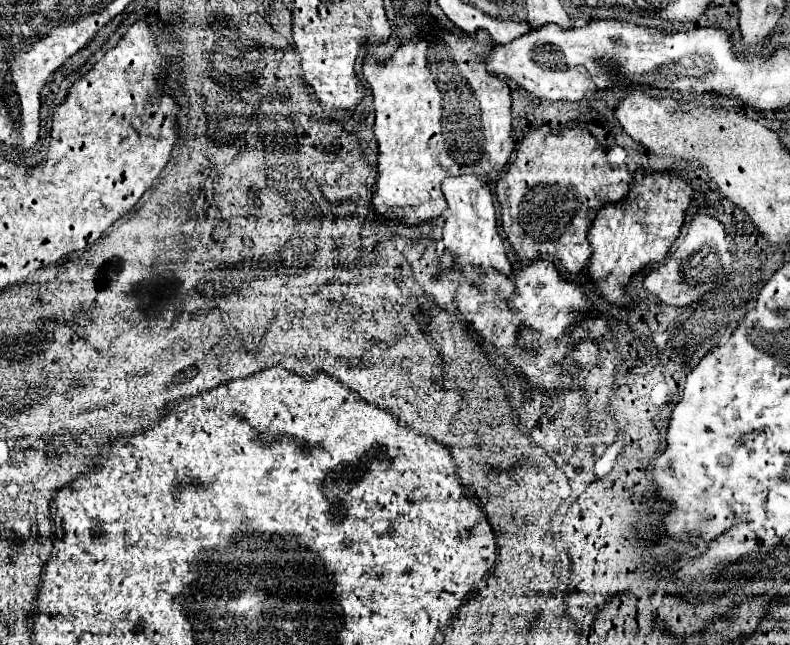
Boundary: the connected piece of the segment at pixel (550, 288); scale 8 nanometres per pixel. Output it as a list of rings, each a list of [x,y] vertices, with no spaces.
[[[535,260],[527,268],[515,270],[511,280],[517,286],[515,298],[511,298],[511,310],[521,314],[525,324],[537,332],[543,330],[561,330],[565,332],[577,318],[587,318],[585,314],[591,310],[589,302],[585,300],[581,288],[577,284],[567,282],[551,262]]]

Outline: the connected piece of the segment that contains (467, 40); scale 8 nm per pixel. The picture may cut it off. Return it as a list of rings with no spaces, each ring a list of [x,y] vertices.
[[[431,28],[421,40],[401,44],[393,58],[383,64],[375,62],[375,58],[365,60],[363,74],[375,98],[373,128],[379,142],[377,182],[371,202],[375,224],[403,222],[407,226],[419,226],[431,222],[447,210],[441,192],[443,178],[473,174],[483,180],[493,180],[493,176],[503,170],[503,162],[507,162],[513,152],[511,94],[507,82],[495,78],[485,66],[491,44],[493,42],[487,34],[471,38],[467,34],[451,34],[441,28]]]

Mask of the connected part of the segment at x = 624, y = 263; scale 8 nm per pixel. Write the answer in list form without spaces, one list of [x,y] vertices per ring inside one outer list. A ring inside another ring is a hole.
[[[649,174],[639,184],[633,184],[629,196],[623,202],[609,204],[599,210],[591,230],[589,244],[593,248],[591,264],[587,268],[589,280],[597,294],[619,308],[631,308],[635,298],[625,292],[625,286],[645,266],[665,260],[669,248],[677,240],[685,210],[693,198],[693,188],[679,174]]]

